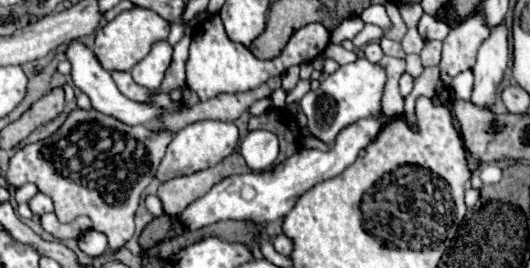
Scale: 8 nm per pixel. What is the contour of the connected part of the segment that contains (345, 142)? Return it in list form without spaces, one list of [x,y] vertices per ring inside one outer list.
[[[360,119],[360,121],[344,127],[336,135],[336,139],[328,151],[302,149],[302,151],[294,153],[292,157],[288,157],[284,163],[278,163],[276,167],[272,167],[270,171],[226,177],[224,181],[216,183],[204,197],[192,201],[184,209],[180,219],[192,231],[212,225],[216,221],[226,221],[226,219],[248,221],[258,227],[264,227],[264,225],[276,221],[278,217],[284,217],[294,207],[294,203],[300,199],[300,195],[306,193],[310,187],[314,187],[320,181],[338,177],[348,165],[352,165],[352,161],[356,161],[358,153],[362,149],[366,149],[370,139],[376,137],[378,131],[380,131],[380,121]]]

